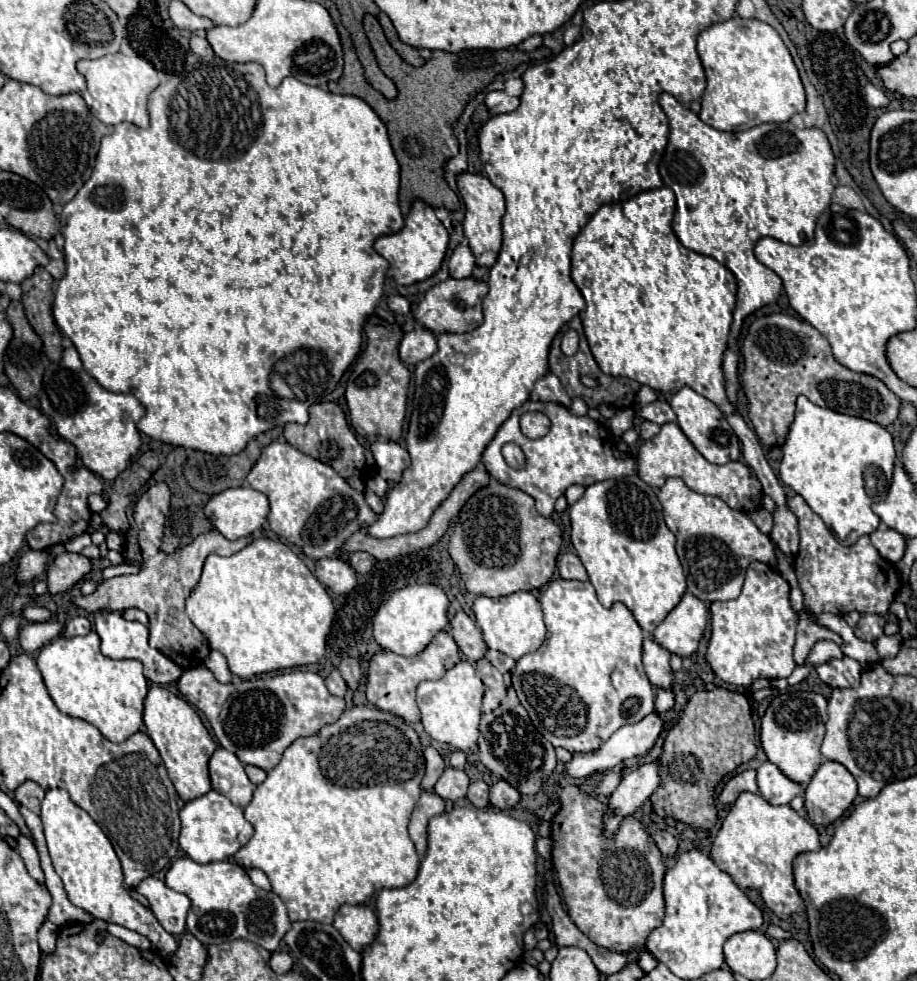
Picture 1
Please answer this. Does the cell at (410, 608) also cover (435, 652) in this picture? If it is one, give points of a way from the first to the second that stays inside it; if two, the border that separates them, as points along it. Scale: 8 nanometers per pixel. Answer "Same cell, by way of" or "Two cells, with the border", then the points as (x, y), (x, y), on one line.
Two cells, with the border (381, 650), (396, 653), (396, 655), (403, 655), (404, 657), (418, 655), (440, 631), (448, 629)

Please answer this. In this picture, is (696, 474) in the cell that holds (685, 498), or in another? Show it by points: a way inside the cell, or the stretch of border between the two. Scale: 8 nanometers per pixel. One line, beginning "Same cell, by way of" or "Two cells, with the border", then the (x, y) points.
Two cells, with the border (657, 490), (662, 488), (668, 479), (682, 479), (692, 491), (720, 497), (732, 509), (749, 514)

